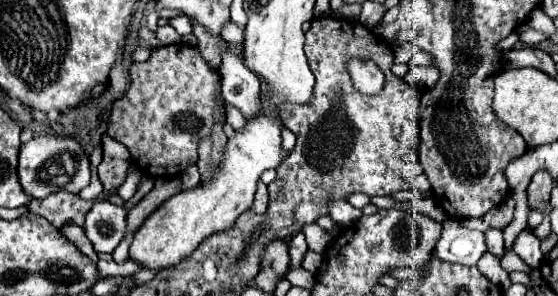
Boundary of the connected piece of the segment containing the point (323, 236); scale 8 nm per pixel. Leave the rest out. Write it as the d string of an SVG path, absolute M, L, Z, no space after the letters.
M306 224L302 226L301 231L306 234L306 242L312 252L326 252L326 248L330 245L330 234L326 230L322 230L318 224Z

